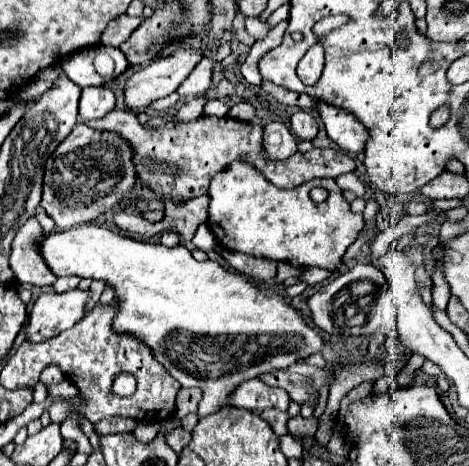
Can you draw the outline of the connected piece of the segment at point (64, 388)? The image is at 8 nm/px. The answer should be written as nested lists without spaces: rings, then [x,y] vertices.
[[[65,379],[59,384],[47,385],[48,394],[51,397],[72,398],[77,393],[77,387],[69,380]]]

